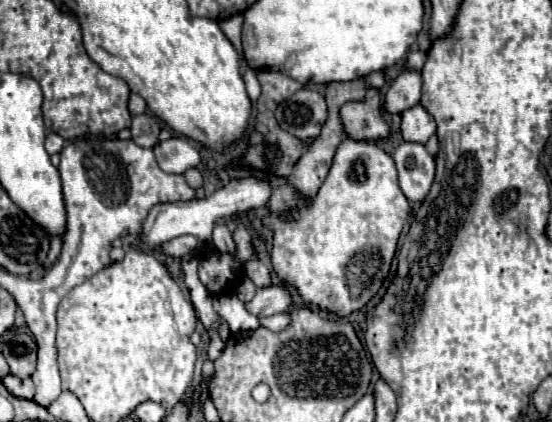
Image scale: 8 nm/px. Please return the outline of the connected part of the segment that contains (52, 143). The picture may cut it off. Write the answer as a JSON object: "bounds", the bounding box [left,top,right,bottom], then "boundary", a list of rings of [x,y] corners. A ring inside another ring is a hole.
{"bounds":[45,133,63,155],"boundary":[[[49,133],[47,135],[47,141],[45,141],[45,149],[47,149],[49,155],[59,153],[63,149],[63,139],[59,135],[55,135],[55,133]]]}

